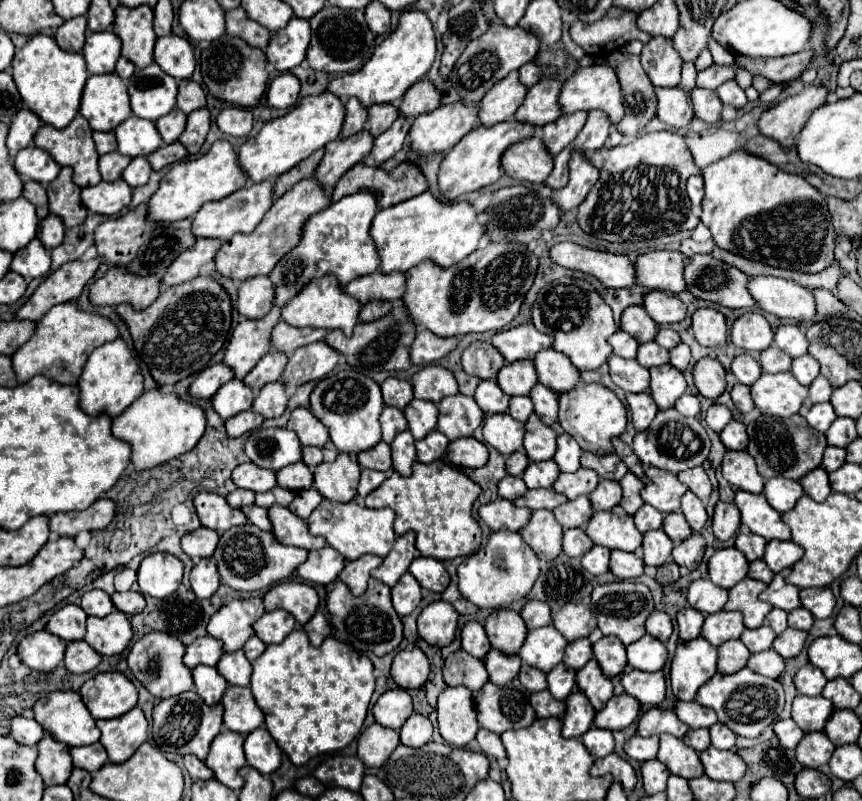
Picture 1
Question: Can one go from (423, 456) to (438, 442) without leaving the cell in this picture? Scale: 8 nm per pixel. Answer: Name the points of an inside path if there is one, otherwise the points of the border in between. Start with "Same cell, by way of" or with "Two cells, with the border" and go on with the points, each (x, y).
Same cell, by way of (433, 452)

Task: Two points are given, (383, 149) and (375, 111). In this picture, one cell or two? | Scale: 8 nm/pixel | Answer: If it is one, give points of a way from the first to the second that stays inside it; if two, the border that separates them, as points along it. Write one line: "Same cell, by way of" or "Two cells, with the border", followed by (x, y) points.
Two cells, with the border (375, 139), (378, 136), (380, 136), (382, 132), (388, 130), (388, 128), (392, 126), (394, 120), (396, 120), (396, 118), (398, 118), (399, 115)

